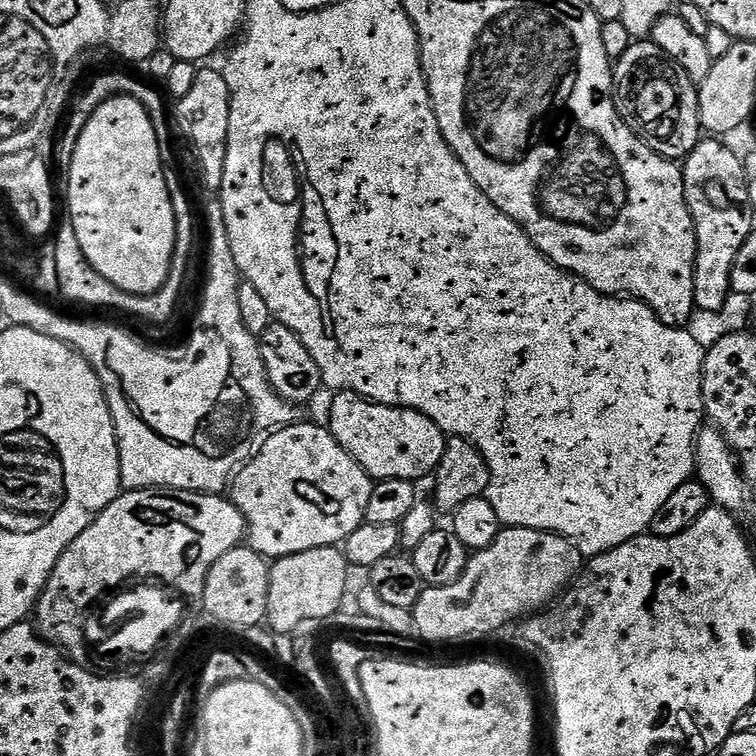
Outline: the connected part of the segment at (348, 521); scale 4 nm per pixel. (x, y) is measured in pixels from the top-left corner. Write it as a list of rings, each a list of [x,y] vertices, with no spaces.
[[[297,422],[288,424],[285,428],[279,428],[270,438],[266,438],[262,450],[258,450],[258,454],[254,454],[251,460],[230,481],[231,502],[234,506],[238,506],[238,510],[244,516],[247,547],[255,550],[258,555],[269,562],[275,562],[286,558],[290,554],[298,554],[311,548],[330,548],[343,545],[344,539],[350,534],[354,534],[354,530],[358,530],[360,524],[365,523],[364,515],[366,514],[366,506],[370,503],[374,481],[368,475],[368,471],[332,437],[331,431],[323,423],[320,424]]]

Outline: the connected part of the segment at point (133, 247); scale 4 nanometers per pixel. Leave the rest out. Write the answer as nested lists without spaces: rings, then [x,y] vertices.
[[[114,96],[106,103],[100,104],[96,113],[86,122],[76,143],[72,159],[67,161],[66,168],[68,168],[69,212],[67,215],[74,226],[74,234],[78,234],[78,246],[82,246],[82,254],[86,254],[90,266],[94,266],[94,270],[98,270],[98,274],[102,278],[106,278],[106,282],[110,282],[128,296],[153,296],[167,282],[168,272],[172,268],[172,255],[176,245],[176,219],[174,218],[174,206],[170,202],[170,190],[166,190],[164,167],[158,150],[158,134],[154,130],[154,122],[150,122],[150,114],[146,114],[142,102],[129,96]]]

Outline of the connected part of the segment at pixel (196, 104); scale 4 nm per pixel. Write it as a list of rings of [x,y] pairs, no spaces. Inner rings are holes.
[[[201,67],[194,78],[194,86],[186,93],[186,98],[175,101],[174,120],[188,135],[196,160],[200,163],[200,176],[204,184],[212,190],[222,186],[222,174],[226,170],[226,146],[230,134],[230,86],[226,86],[223,71]]]

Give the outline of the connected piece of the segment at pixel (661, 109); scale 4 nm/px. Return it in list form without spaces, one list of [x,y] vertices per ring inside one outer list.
[[[637,39],[628,47],[626,54],[622,54],[622,58],[615,61],[612,90],[620,117],[639,136],[641,142],[650,146],[650,150],[654,150],[659,156],[680,162],[699,146],[702,129],[698,110],[698,85],[690,79],[686,70],[682,70],[682,66],[674,63],[651,39]]]

